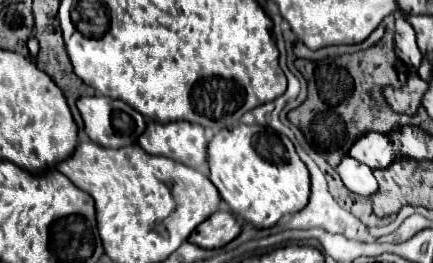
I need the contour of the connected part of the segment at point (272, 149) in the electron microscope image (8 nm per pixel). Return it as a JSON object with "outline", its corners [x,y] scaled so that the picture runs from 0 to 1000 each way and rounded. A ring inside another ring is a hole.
{"outline":[[[545,479],[540,494],[513,494],[503,502],[485,548],[480,548],[480,631],[485,631],[485,684],[503,715],[508,745],[545,821],[559,821],[568,844],[596,859],[596,867],[624,867],[633,859],[656,814],[684,814],[693,806],[716,753],[716,654],[707,624],[684,586],[674,540],[624,487],[610,479]]]}

